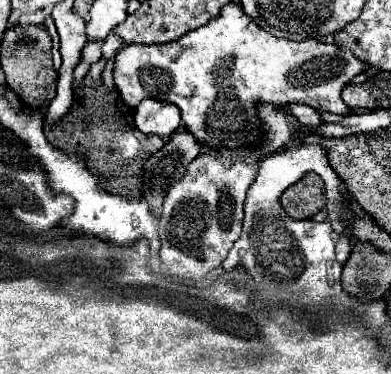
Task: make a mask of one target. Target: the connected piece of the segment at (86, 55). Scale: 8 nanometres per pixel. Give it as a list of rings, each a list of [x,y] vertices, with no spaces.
[[[88,42],[84,46],[84,52],[82,52],[82,60],[80,62],[86,62],[86,64],[94,64],[98,62],[102,56],[102,42]]]

